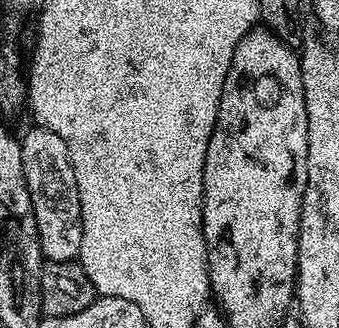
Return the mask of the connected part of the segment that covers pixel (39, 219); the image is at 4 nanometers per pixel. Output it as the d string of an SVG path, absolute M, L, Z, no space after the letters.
M38 126L20 139L21 163L35 212L37 238L42 255L50 262L71 262L81 257L83 228L81 227L81 205L75 172L71 168L71 156L67 144L55 132Z

